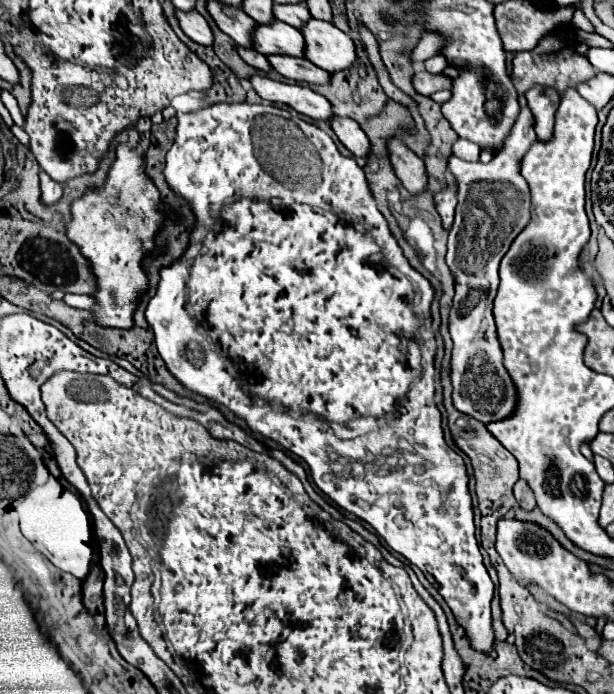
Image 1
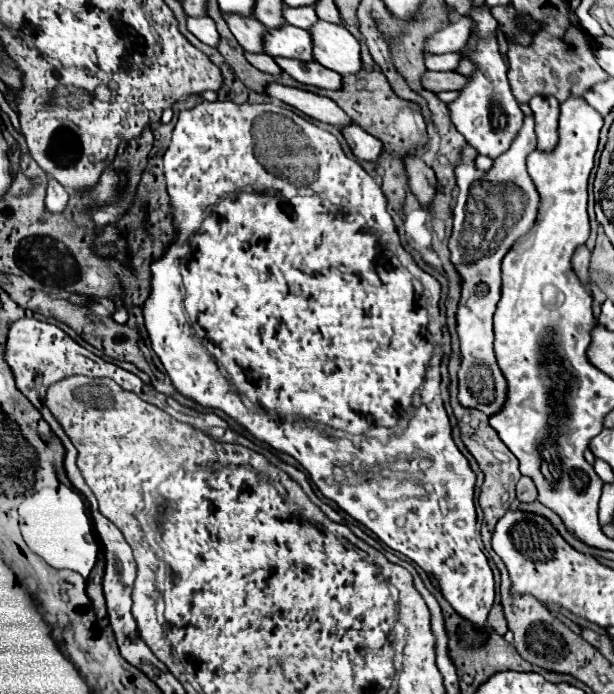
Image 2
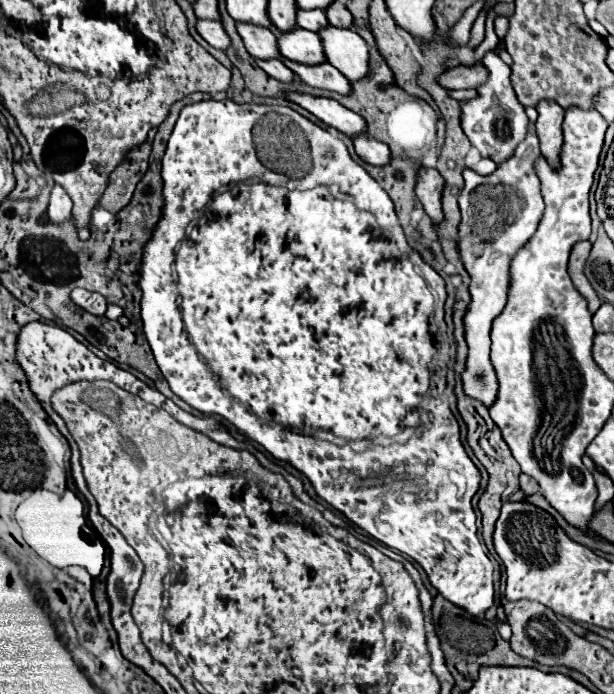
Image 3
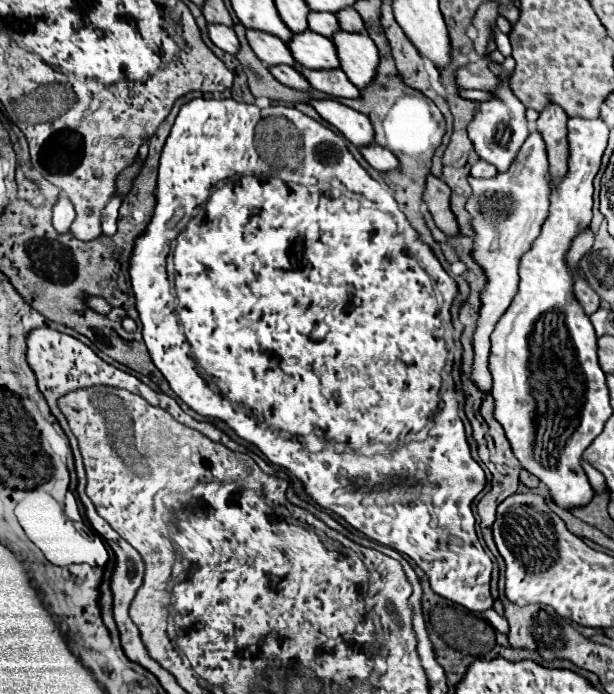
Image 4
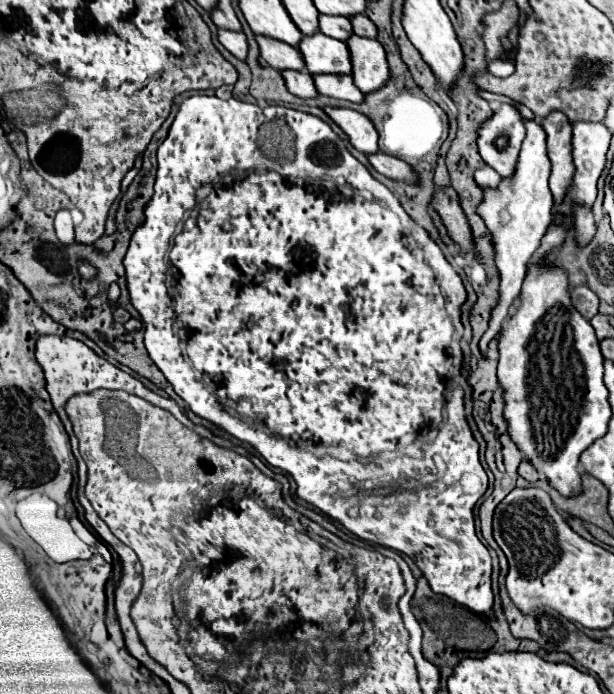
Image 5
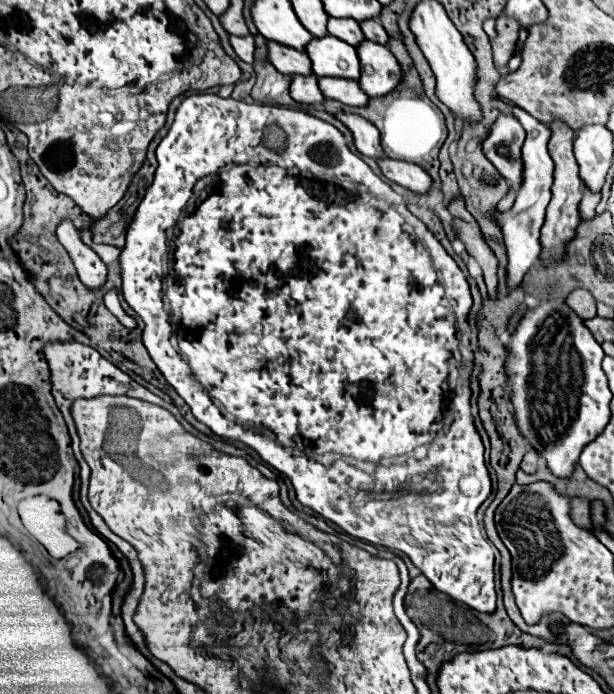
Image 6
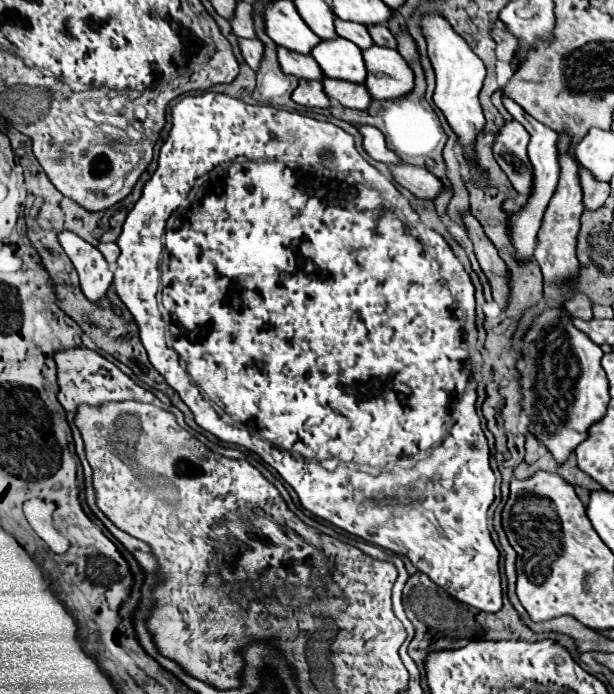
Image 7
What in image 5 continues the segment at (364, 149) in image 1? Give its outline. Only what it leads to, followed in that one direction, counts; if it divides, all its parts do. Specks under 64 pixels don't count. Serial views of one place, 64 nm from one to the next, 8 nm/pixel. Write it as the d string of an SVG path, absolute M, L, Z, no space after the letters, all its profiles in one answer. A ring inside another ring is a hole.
M376 152L376 154L368 154L368 160L370 160L370 164L374 166L376 172L380 172L380 174L384 174L388 178L404 180L408 184L416 184L418 182L416 172L406 162L402 162L400 158L388 156L384 152Z

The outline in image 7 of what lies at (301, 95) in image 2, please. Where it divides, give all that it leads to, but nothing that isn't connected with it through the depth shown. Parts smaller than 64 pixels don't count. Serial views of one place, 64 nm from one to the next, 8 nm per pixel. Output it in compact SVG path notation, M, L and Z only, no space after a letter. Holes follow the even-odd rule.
M354 124L358 128L358 132L362 134L362 148L366 150L366 154L374 160L380 160L384 164L400 164L402 160L392 152L388 150L386 146L386 140L382 136L382 132L374 126L362 126L362 124Z

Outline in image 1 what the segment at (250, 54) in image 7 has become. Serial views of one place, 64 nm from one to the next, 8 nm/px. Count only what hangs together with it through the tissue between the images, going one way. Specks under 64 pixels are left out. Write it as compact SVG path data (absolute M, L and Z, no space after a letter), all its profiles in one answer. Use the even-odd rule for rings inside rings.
M176 10L176 18L178 18L178 24L182 28L182 32L196 44L202 44L202 46L212 46L212 30L208 28L208 22L196 12L196 10L190 10L190 12L184 12L184 10Z

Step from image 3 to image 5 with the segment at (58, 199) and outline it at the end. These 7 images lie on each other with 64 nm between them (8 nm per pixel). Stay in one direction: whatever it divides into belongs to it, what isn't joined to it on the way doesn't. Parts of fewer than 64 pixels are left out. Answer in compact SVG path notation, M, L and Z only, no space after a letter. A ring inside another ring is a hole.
M70 208L58 210L58 214L54 218L54 230L56 230L56 236L60 242L74 244L74 224L72 224L72 216L70 216Z

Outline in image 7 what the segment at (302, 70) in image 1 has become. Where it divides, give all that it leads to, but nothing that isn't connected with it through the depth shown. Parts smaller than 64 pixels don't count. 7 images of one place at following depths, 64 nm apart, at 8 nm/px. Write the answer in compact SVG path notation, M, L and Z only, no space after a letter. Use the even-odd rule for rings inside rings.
M324 78L322 80L322 86L324 86L324 92L340 102L342 106L348 106L348 108L356 108L356 110L366 110L368 104L372 102L368 90L364 84L352 84L352 82L346 82L346 80L332 80L332 78Z

